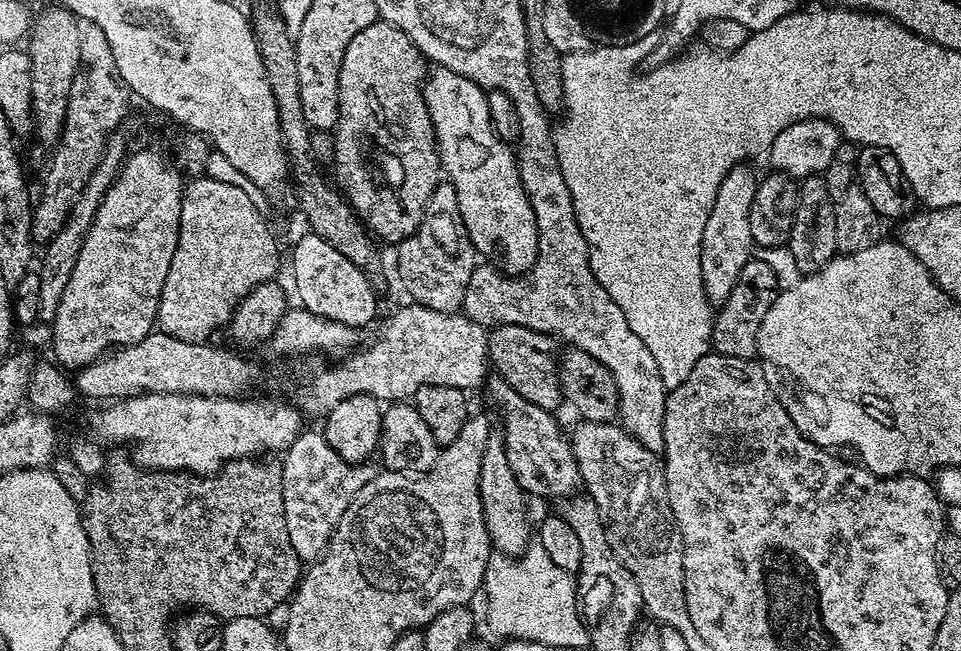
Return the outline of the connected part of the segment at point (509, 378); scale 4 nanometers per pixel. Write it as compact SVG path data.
M497 324L488 332L488 358L495 375L518 390L526 402L534 402L534 406L542 406L542 410L550 413L555 413L564 400L556 347L553 337L517 324Z

